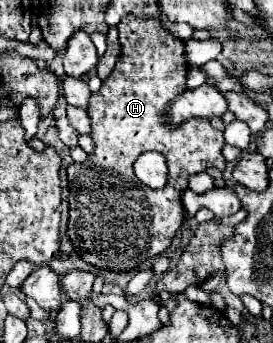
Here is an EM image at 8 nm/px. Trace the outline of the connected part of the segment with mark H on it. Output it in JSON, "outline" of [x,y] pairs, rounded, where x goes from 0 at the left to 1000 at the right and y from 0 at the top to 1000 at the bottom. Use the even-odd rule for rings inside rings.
{"outline":[[[458,47],[429,87],[451,134],[443,163],[370,262],[326,286],[319,309],[333,402],[348,414],[341,461],[267,472],[245,490],[245,688],[267,729],[319,770],[363,787],[465,793],[626,717],[626,700],[678,641],[663,560],[685,548],[692,513],[751,501],[758,490],[817,496],[824,461],[810,426],[824,408],[766,350],[700,344],[656,373],[590,362],[590,327],[641,280],[678,268],[692,192],[670,117],[612,93],[590,58],[524,58],[502,47]],[[538,437],[590,443],[612,461],[619,531],[590,554],[560,554],[495,519],[487,472]]]}

